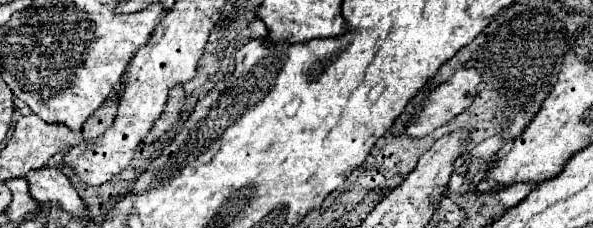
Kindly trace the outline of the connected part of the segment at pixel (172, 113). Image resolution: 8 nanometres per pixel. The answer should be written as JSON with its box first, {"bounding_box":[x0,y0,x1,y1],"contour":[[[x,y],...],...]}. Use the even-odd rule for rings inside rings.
{"bounding_box":[144,88,184,142],"contour":[[[172,88],[170,96],[168,96],[168,104],[164,108],[164,112],[160,114],[160,120],[156,120],[156,126],[152,126],[152,132],[148,132],[148,136],[144,138],[144,142],[154,142],[158,136],[162,136],[166,130],[170,130],[174,126],[174,122],[180,118],[184,106],[184,88]]]}

